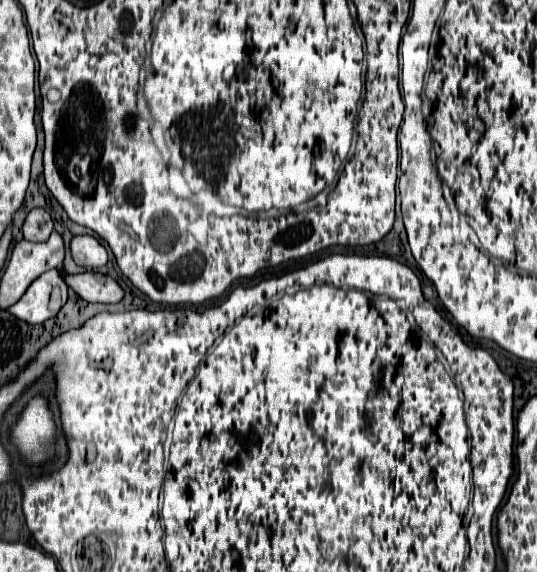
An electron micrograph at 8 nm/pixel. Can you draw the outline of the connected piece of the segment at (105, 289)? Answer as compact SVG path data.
M85 271L79 275L63 275L67 287L71 287L87 303L119 303L123 289L107 275L99 271Z

